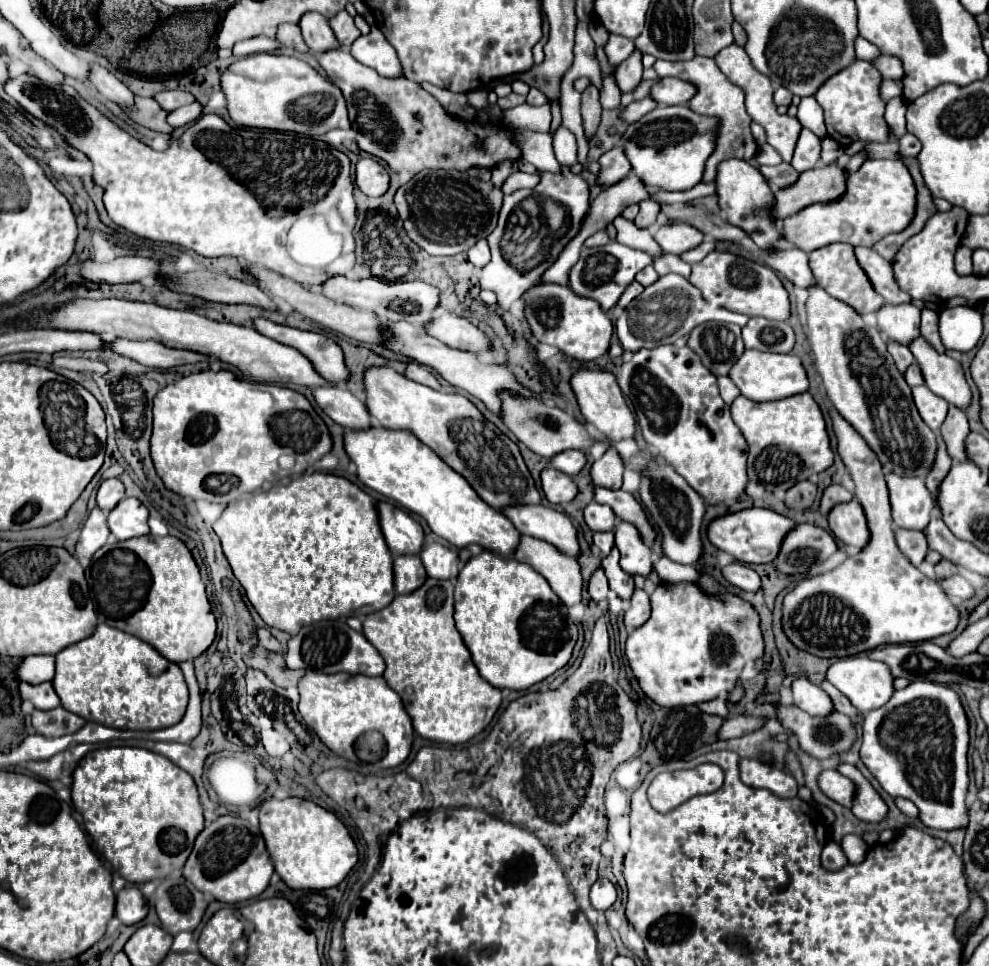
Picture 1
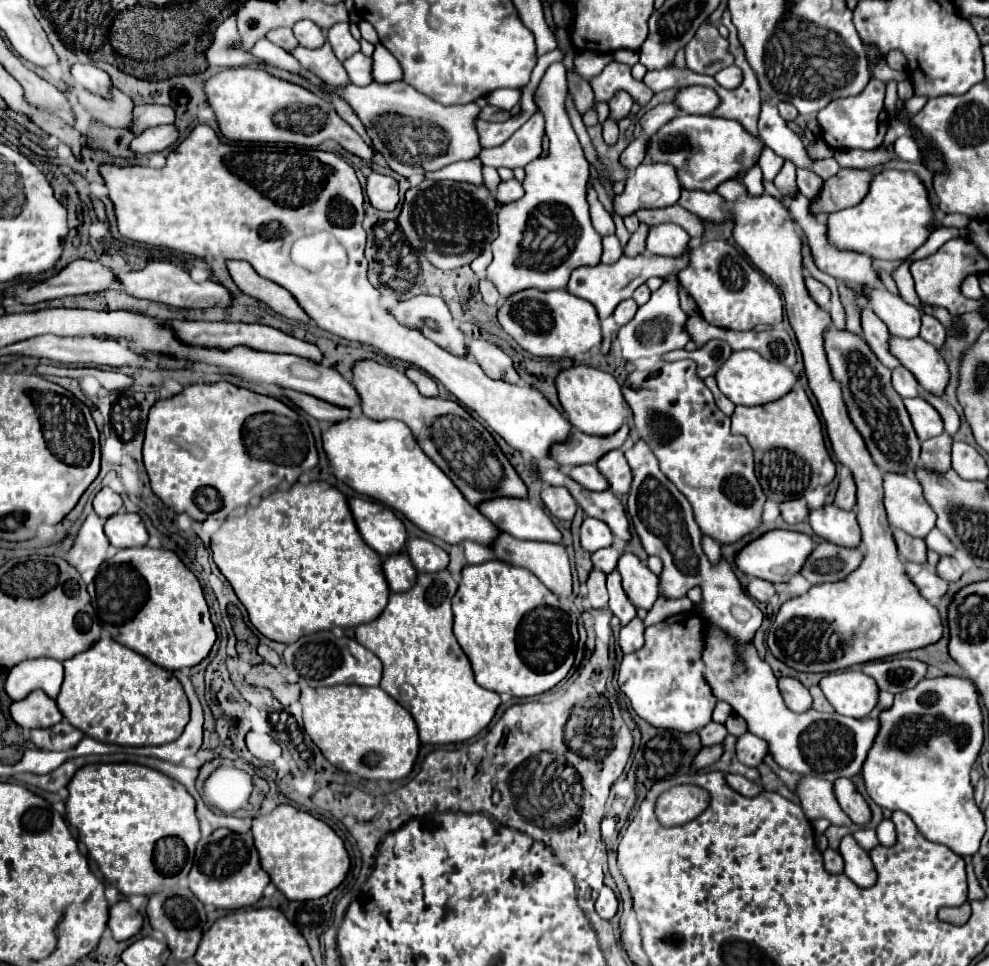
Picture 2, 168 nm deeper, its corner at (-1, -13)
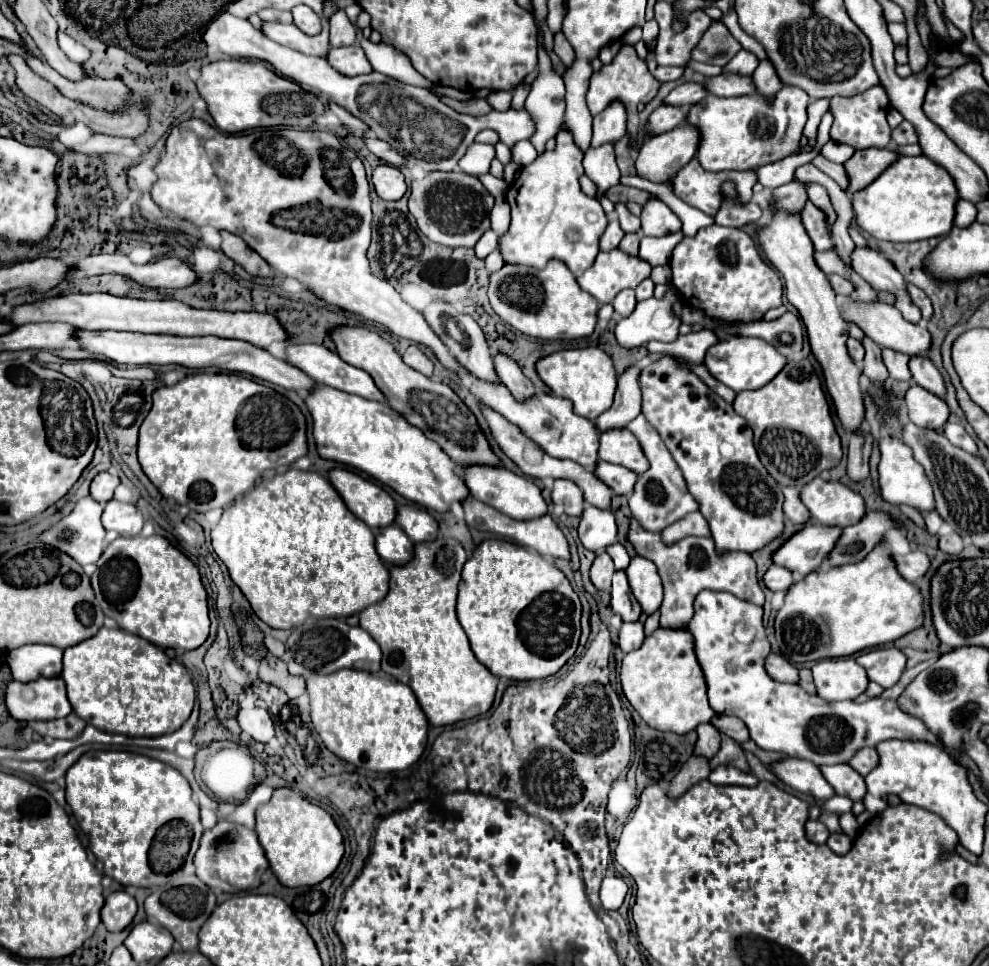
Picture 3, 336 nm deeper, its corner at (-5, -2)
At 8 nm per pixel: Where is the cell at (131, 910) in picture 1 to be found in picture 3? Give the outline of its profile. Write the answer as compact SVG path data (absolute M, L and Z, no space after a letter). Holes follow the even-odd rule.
M125 890L111 892L105 898L105 906L101 910L101 922L109 932L121 932L133 922L135 912L137 912L137 902L133 896L129 896Z

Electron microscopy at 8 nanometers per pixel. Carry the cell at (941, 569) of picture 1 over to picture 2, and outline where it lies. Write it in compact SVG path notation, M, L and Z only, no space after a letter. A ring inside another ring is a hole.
M941 557L939 565L937 565L937 573L945 581L959 581L961 575L963 575L963 571L961 571L955 557Z

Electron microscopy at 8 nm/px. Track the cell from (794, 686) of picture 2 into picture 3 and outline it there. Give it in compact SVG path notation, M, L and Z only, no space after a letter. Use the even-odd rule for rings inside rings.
M769 652L769 656L765 658L765 670L773 680L797 684L797 678L799 678L797 668L791 662L787 662L785 656L781 656L781 654Z

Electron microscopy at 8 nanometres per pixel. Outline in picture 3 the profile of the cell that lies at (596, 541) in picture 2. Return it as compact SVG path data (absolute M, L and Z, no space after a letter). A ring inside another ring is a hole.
M587 506L579 522L579 540L591 552L601 552L617 542L617 526L611 510Z

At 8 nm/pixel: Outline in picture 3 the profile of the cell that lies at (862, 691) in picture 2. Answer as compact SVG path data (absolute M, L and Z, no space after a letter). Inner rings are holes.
M853 658L839 660L821 660L813 668L813 682L817 694L827 700L855 700L867 688L867 674Z

